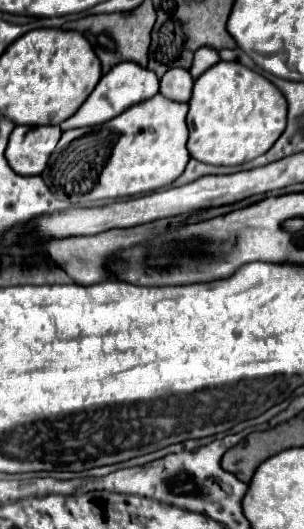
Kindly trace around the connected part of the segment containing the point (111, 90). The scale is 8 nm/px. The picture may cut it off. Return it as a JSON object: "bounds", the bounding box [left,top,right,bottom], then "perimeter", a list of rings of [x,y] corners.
{"bounds":[60,62,158,130],"perimeter":[[[120,62],[108,74],[104,74],[100,78],[98,86],[92,90],[92,94],[86,98],[86,102],[78,108],[78,112],[74,116],[64,120],[60,124],[60,128],[70,130],[70,128],[80,128],[80,126],[104,124],[106,120],[112,120],[114,116],[122,114],[126,108],[130,108],[142,100],[148,100],[154,94],[158,94],[158,78],[154,72],[150,72],[148,68],[142,68],[136,62]]]}

